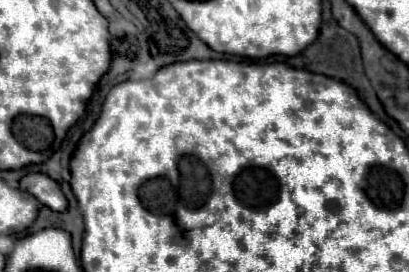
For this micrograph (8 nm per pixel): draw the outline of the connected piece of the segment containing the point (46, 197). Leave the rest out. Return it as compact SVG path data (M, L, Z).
M28 173L20 179L20 189L32 193L42 205L50 207L52 211L64 211L68 201L60 191L60 185L44 173Z

